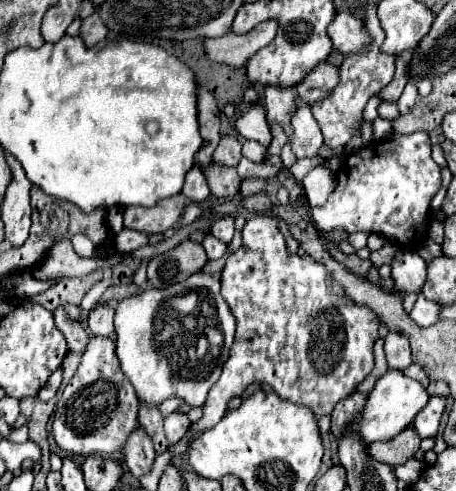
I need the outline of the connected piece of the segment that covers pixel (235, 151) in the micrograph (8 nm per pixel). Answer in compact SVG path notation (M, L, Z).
M221 137L221 143L217 147L217 151L213 153L213 161L217 165L225 165L225 167L237 167L237 163L241 161L241 143L235 137Z

